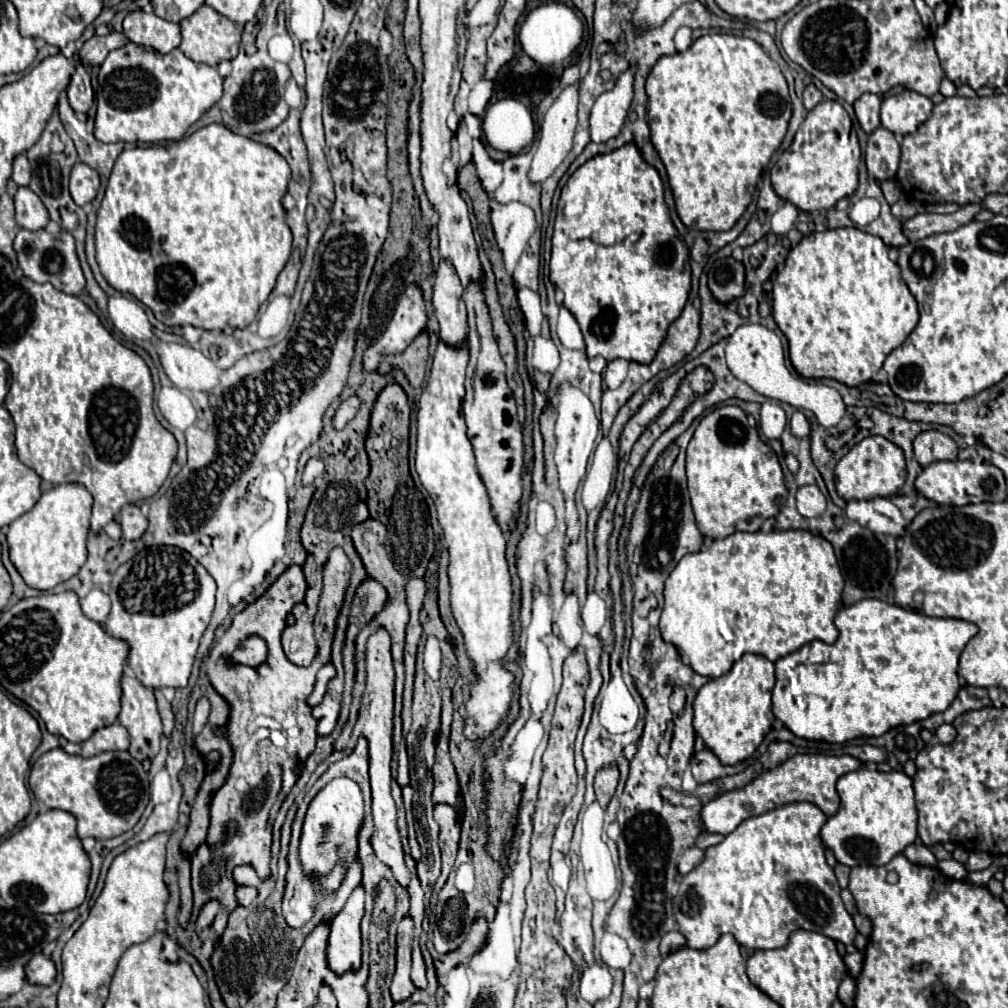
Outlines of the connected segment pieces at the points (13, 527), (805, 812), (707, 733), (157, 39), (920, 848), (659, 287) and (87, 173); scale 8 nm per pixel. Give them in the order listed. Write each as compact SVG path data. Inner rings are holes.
M61 483L43 491L35 507L9 525L7 543L9 557L25 583L37 589L53 589L55 585L79 573L87 561L87 537L93 497L79 483Z
M789 803L745 819L719 845L709 847L703 863L683 877L679 893L673 899L673 913L687 945L693 949L707 949L713 947L723 933L731 933L739 945L749 949L781 949L797 929L815 931L833 941L841 941L843 945L851 945L857 929L843 907L837 877L825 861L819 835L825 821L827 815L817 805Z
M743 655L739 661L735 661L729 673L709 679L699 689L693 701L693 729L723 765L735 765L749 759L761 745L775 721L771 711L773 685L773 663L763 655Z
M145 11L127 13L123 19L123 33L129 41L153 47L159 53L169 53L181 43L181 27L177 23Z
M909 845L903 855L915 863L915 865L923 865L923 867L937 867L937 859L935 855L925 847L925 845Z
M635 143L591 157L561 189L553 233L551 281L565 293L563 305L581 325L589 359L601 355L607 361L637 359L637 363L649 363L667 327L681 315L691 287L689 247L669 217L657 169L643 159Z
M75 163L71 171L69 191L73 201L83 207L85 203L91 203L99 191L99 175L85 163Z

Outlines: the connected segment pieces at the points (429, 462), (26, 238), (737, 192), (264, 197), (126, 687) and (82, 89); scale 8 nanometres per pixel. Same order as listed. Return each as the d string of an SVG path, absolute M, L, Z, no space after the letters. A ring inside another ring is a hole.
M439 341L439 347L435 351L435 357L433 357L433 367L431 367L431 377L427 381L427 387L423 389L421 393L421 399L419 399L419 413L417 413L417 457L415 457L415 467L417 467L417 473L419 473L419 479L423 483L423 487L429 491L431 499L435 501L435 507L437 507L437 515L439 515L439 525L443 529L443 539L445 539L445 545L449 549L449 585L451 585L451 611L453 611L453 617L463 633L463 639L465 639L465 653L469 657L469 661L473 663L473 675L475 675L475 681L471 683L471 691L469 691L469 699L467 699L467 713L469 717L465 719L465 727L463 727L463 733L469 741L479 741L479 739L485 739L489 737L497 727L499 723L509 715L509 709L511 709L511 697L513 697L513 673L505 669L505 655L511 647L511 641L513 641L513 621L511 621L511 609L513 609L513 587L511 587L511 575L509 575L509 565L507 565L507 559L505 559L505 549L507 549L507 541L501 533L501 529L497 527L497 521L493 519L491 511L489 511L489 495L485 495L485 485L481 483L481 477L477 475L477 467L475 467L475 459L473 459L473 447L465 435L467 427L465 427L465 419L461 415L461 399L465 395L465 367L467 367L467 361L469 361L469 351L467 347L459 347L459 349L453 349L453 347L445 347L445 343Z
M21 229L15 237L15 251L17 251L17 261L25 277L37 281L37 283L53 283L55 289L79 295L85 289L85 277L75 253L75 239L71 233L61 231L57 235L41 229L41 231L25 231Z
M709 33L709 35L703 35L703 37L695 39L687 51L675 53L671 57L661 57L655 63L651 75L647 77L647 97L649 97L647 123L651 127L651 141L653 141L659 157L665 163L679 219L687 227L697 229L697 231L729 231L737 223L737 219L743 215L743 211L747 209L747 205L751 203L751 193L757 187L759 175L763 173L763 169L767 167L771 155L779 149L779 145L781 145L781 141L783 141L783 137L787 133L787 125L789 125L789 119L791 119L793 103L791 103L791 97L789 97L787 81L785 81L779 65L753 39L739 37L739 35L729 35L729 33L723 33L723 35L721 33Z
M211 123L207 127L197 129L189 137L183 137L169 145L157 145L157 147L135 147L129 151L123 151L111 171L105 197L101 201L101 217L97 211L97 231L95 231L95 247L97 247L97 263L101 267L103 277L111 287L115 287L121 293L131 293L137 297L145 307L153 311L153 315L165 323L167 327L181 327L181 325L193 325L201 329L225 329L225 327L247 327L261 303L269 297L269 293L275 287L277 275L285 267L289 255L291 255L291 231L285 223L285 209L281 205L281 197L287 191L287 183L291 179L291 167L275 149L257 143L249 137L241 137L227 127L221 127L217 123Z
M123 675L121 687L123 697L119 723L129 731L131 737L129 755L133 755L137 761L153 759L159 753L159 741L163 733L153 689L127 675Z
M77 67L77 73L71 77L67 95L69 95L69 103L75 111L89 111L89 107L93 105L91 79L83 67Z

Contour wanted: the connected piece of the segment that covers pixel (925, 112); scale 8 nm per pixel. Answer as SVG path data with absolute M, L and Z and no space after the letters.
M905 89L901 93L889 95L881 105L881 125L893 133L913 133L917 127L929 119L933 103L929 97Z

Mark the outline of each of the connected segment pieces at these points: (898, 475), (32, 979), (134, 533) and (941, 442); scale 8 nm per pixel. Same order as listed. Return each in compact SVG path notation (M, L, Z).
M873 435L857 443L835 467L835 487L839 497L843 497L845 501L891 497L901 491L901 487L905 485L905 477L907 471L903 451L881 435Z
M35 955L25 967L25 977L33 985L51 985L55 981L55 965L51 959Z
M125 505L117 517L121 531L123 531L123 539L127 541L135 541L139 539L145 529L147 529L147 517L141 513L141 509L137 505Z
M935 429L923 431L921 435L917 435L917 439L913 441L913 451L921 467L927 467L943 459L949 459L949 461L957 459L957 443L949 435Z

